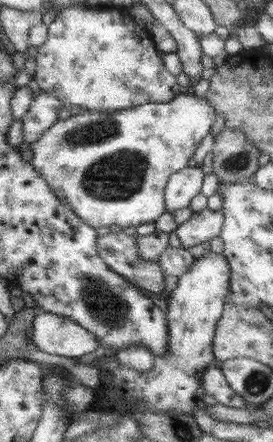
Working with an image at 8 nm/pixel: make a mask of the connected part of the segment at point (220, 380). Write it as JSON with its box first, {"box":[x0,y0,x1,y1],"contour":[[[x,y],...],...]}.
{"box":[202,365,248,408],"contour":[[[209,365],[202,376],[203,388],[207,395],[213,396],[217,402],[235,408],[245,408],[248,402],[231,388],[230,382],[221,368]]]}

